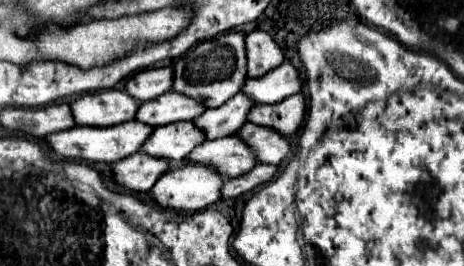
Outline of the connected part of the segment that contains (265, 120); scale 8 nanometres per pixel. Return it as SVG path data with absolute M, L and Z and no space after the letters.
M294 94L278 104L256 104L250 112L250 122L260 126L272 126L282 136L298 132L306 116L304 94Z

